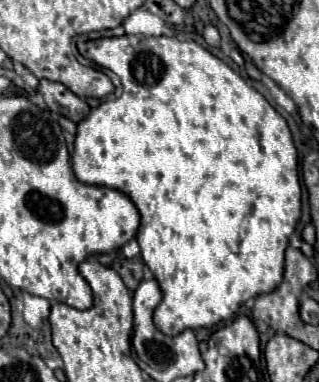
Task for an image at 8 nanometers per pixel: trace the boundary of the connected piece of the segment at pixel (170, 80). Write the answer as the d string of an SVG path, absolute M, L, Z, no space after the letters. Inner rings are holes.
M119 36L119 38L99 38L87 40L79 48L81 54L95 64L115 72L121 78L123 94L115 100L103 102L99 108L93 108L85 120L77 124L75 134L75 152L71 156L73 172L83 184L105 186L127 194L141 214L141 228L137 232L137 242L141 246L141 258L155 274L163 290L163 300L155 308L153 322L167 336L177 336L183 330L191 328L211 328L223 320L235 316L239 306L249 298L255 298L265 292L273 292L277 284L283 280L283 256L289 246L289 238L295 232L295 226L301 218L301 184L297 172L297 148L293 144L293 136L285 118L253 88L249 86L237 72L233 72L223 60L213 56L209 50L199 46L197 42L181 42L177 38L167 36Z

